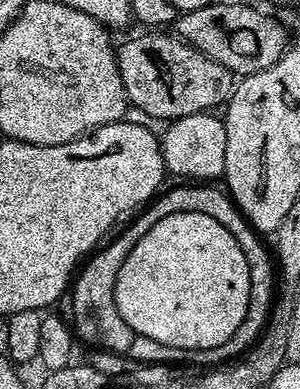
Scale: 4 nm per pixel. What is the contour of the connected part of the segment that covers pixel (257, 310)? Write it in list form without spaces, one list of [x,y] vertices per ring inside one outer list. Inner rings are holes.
[[[216,184],[176,185],[180,186],[174,187],[173,190],[165,189],[159,196],[153,197],[152,201],[135,215],[140,219],[140,226],[154,228],[154,224],[158,224],[158,220],[162,220],[162,216],[170,216],[174,212],[202,212],[206,216],[218,220],[218,224],[222,224],[222,228],[226,228],[226,232],[230,232],[230,236],[234,236],[234,240],[238,240],[238,248],[242,248],[242,253],[246,255],[246,260],[250,264],[250,304],[246,308],[246,320],[242,320],[242,324],[238,324],[238,332],[234,332],[234,336],[230,336],[230,340],[226,340],[226,344],[218,344],[220,361],[224,364],[228,362],[224,354],[229,354],[232,360],[239,359],[248,347],[260,337],[274,309],[272,289],[276,286],[276,278],[278,282],[278,270],[274,265],[274,258],[269,247],[268,250],[264,247],[265,239],[253,230],[248,219],[241,214],[240,207],[219,185],[217,185],[218,187]]]

